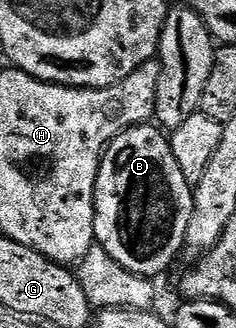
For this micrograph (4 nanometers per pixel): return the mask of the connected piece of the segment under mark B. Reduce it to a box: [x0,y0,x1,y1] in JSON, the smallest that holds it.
[94,123,194,278]

